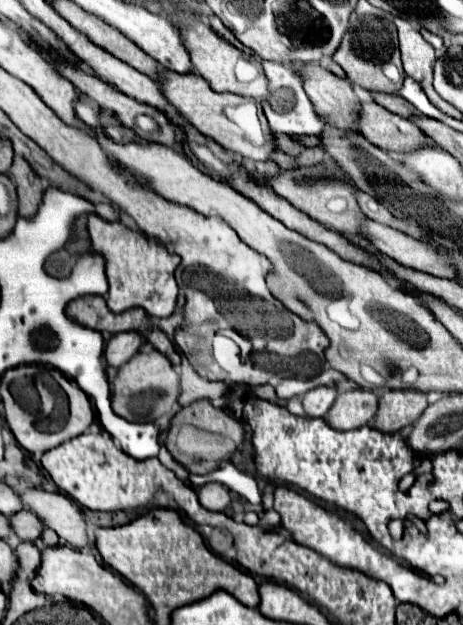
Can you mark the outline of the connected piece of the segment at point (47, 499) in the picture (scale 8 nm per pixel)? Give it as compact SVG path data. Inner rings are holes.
M26 487L26 491L22 491L20 497L22 503L30 507L30 511L36 513L46 527L54 529L58 537L66 539L72 547L82 549L88 545L82 509L76 503L72 503L66 495L50 493L42 487Z

